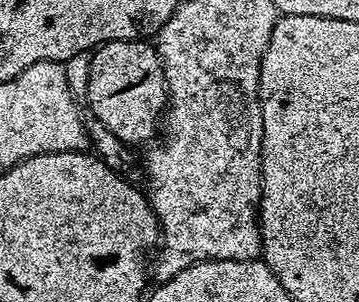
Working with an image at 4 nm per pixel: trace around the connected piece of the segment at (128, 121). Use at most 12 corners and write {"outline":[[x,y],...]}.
{"outline":[[109,41],[87,103],[112,135],[153,142],[168,104],[157,48]]}

